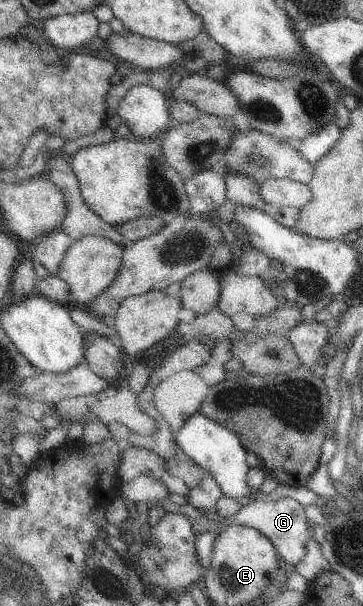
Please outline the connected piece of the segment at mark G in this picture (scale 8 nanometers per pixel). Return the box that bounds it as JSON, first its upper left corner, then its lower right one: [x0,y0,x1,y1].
[224,498,311,569]

